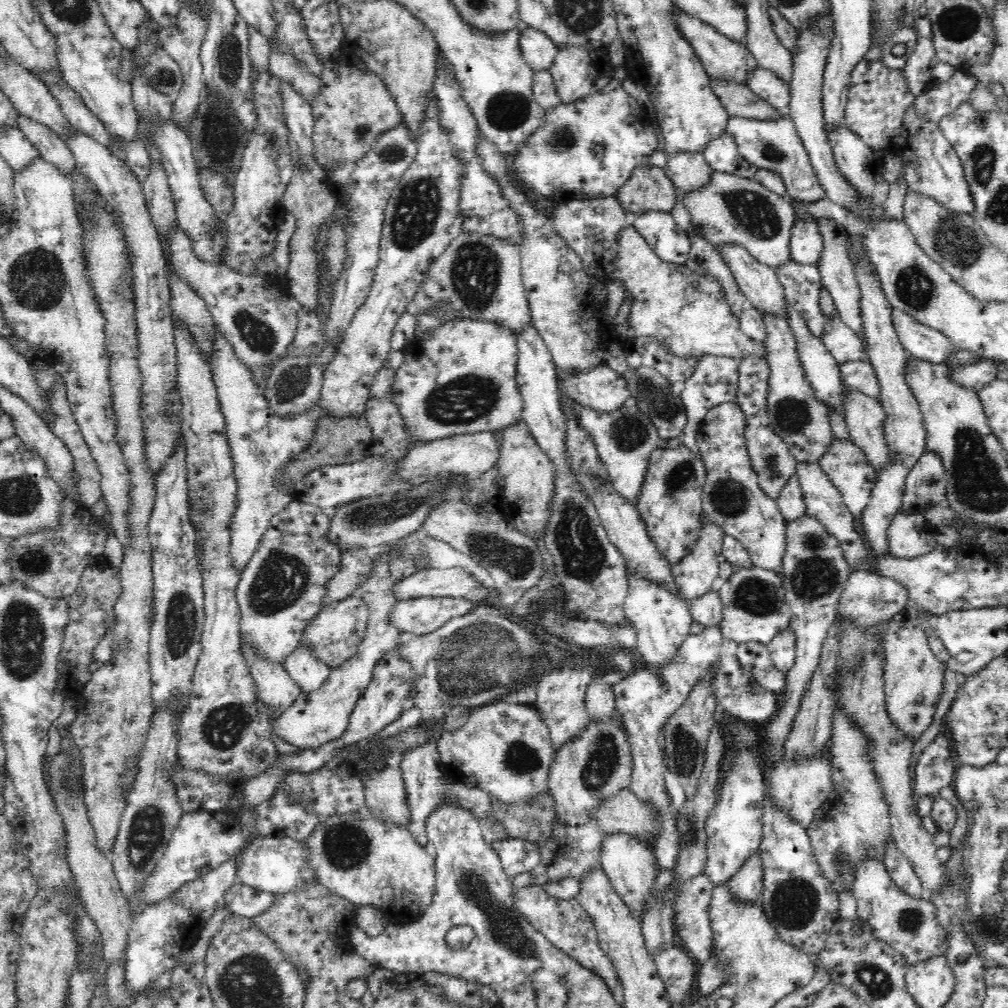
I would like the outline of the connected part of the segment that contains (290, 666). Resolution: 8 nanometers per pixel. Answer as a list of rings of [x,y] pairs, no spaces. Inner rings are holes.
[[[302,645],[286,657],[283,665],[286,673],[296,681],[304,694],[319,690],[331,674],[330,667],[320,658],[314,657],[311,648]]]

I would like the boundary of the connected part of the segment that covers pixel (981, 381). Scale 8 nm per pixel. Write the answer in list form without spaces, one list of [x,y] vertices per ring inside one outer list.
[[[978,359],[959,367],[949,367],[949,377],[956,384],[971,388],[977,393],[992,380],[996,379],[998,369],[992,359]]]

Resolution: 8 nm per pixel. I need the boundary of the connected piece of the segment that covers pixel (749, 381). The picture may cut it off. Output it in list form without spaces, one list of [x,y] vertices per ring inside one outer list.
[[[755,356],[744,358],[739,366],[739,387],[736,402],[747,420],[745,428],[747,449],[753,469],[759,476],[760,488],[766,493],[766,496],[776,500],[782,492],[782,488],[786,486],[786,482],[794,476],[797,460],[781,436],[778,436],[769,427],[767,402],[769,376],[770,367],[766,358],[755,358]]]

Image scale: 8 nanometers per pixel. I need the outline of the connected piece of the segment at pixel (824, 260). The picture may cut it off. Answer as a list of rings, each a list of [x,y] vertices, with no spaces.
[[[817,218],[817,223],[819,233],[823,238],[823,251],[820,257],[820,264],[817,266],[822,286],[832,295],[839,317],[844,321],[844,324],[850,327],[865,342],[865,334],[862,328],[860,289],[854,273],[853,262],[848,257],[848,251],[844,247],[847,234],[838,227],[832,218]]]

